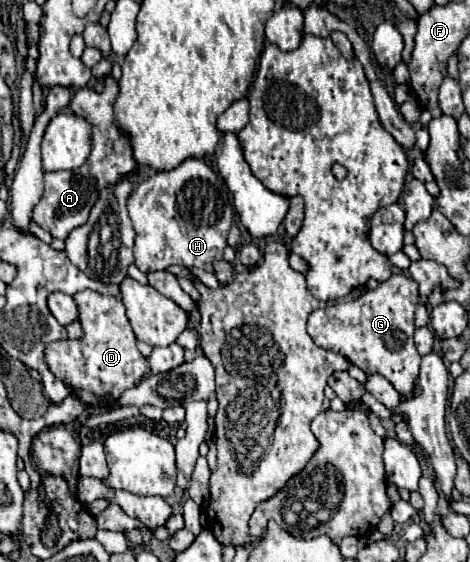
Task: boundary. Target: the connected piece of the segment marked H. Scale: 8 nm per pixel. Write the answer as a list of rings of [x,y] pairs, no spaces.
[[[187,159],[173,171],[151,175],[135,187],[127,209],[137,233],[133,249],[135,265],[143,273],[161,271],[169,265],[185,265],[213,273],[213,263],[223,259],[229,227],[233,223],[233,209],[227,185],[203,159]]]

